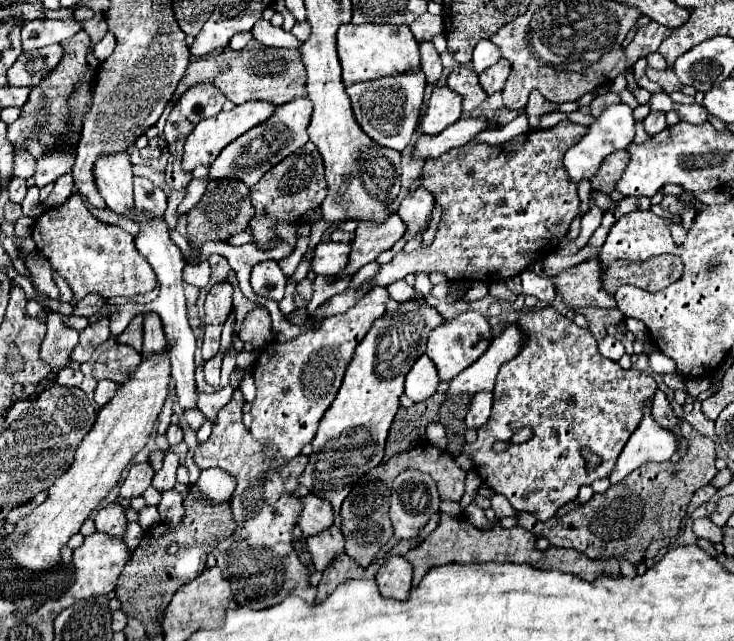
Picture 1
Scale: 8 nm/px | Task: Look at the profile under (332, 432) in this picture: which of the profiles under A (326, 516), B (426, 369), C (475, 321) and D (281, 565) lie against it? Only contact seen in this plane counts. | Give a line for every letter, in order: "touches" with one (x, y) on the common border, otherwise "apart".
A: touches (325, 500)
B: touches (409, 370)
C: touches (428, 336)
D: touches (303, 470)

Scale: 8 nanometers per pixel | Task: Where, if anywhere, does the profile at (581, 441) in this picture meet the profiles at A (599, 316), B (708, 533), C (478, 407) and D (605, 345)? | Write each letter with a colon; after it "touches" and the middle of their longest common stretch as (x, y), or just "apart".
A: touches (591, 334)
B: apart
C: touches (490, 412)
D: touches (603, 355)

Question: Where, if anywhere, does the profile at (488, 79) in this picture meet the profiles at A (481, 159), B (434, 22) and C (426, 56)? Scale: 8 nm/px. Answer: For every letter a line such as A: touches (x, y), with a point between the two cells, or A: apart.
A: apart
B: apart
C: apart

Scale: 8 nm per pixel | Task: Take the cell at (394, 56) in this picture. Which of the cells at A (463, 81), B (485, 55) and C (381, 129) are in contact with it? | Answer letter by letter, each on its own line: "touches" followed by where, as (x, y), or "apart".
A: apart
B: apart
C: touches (382, 76)

